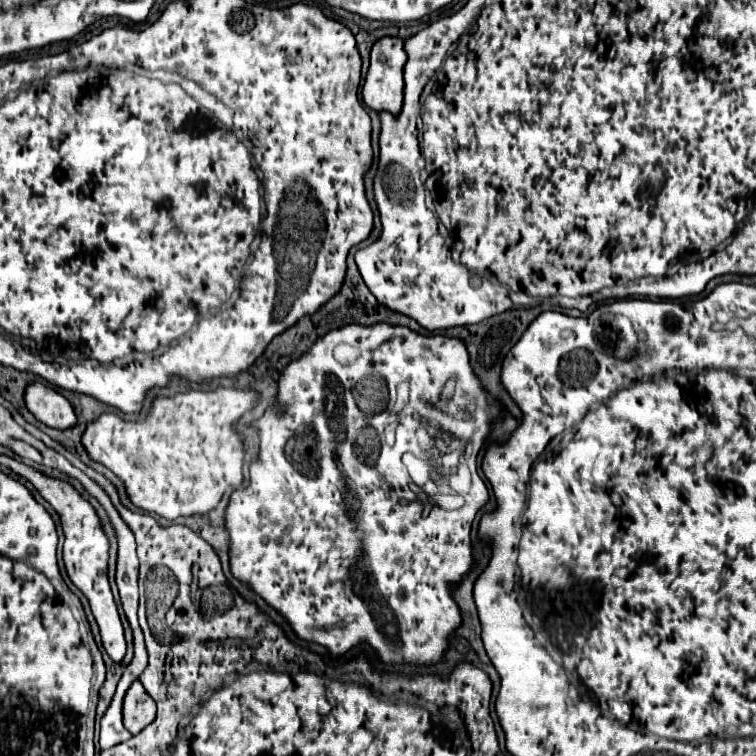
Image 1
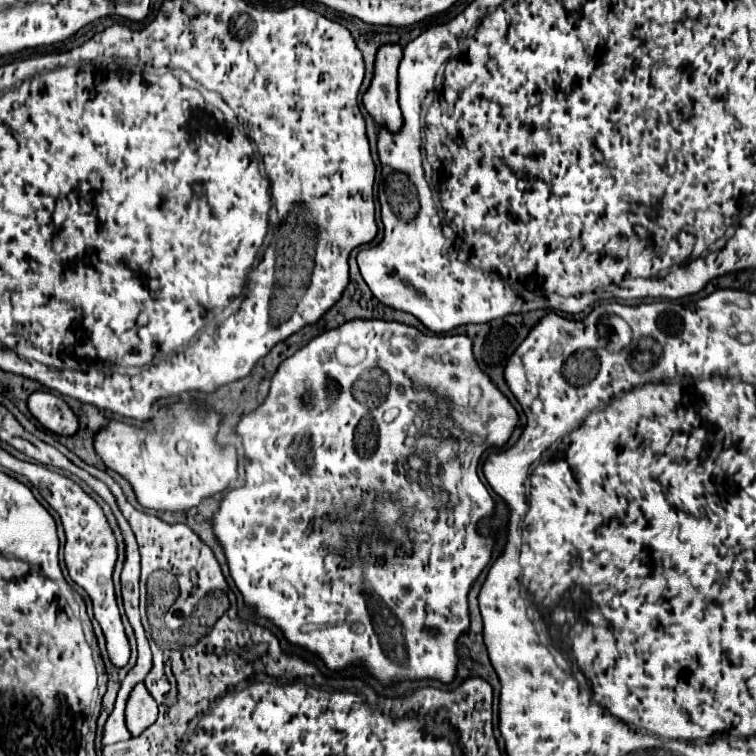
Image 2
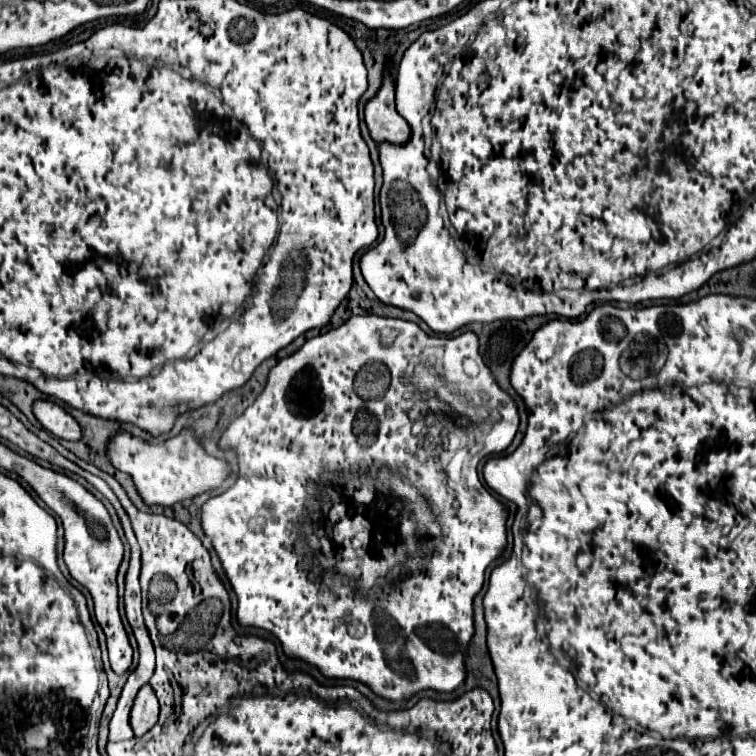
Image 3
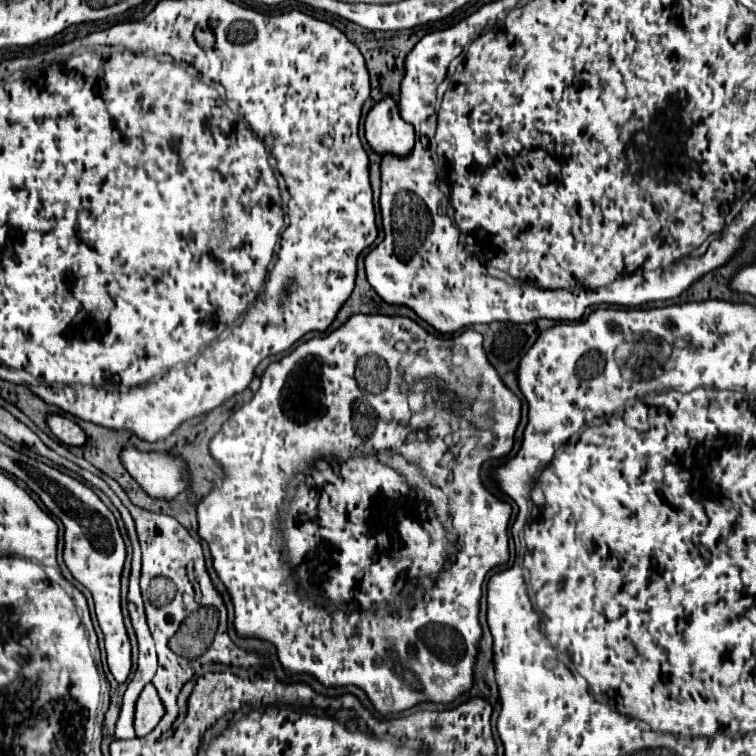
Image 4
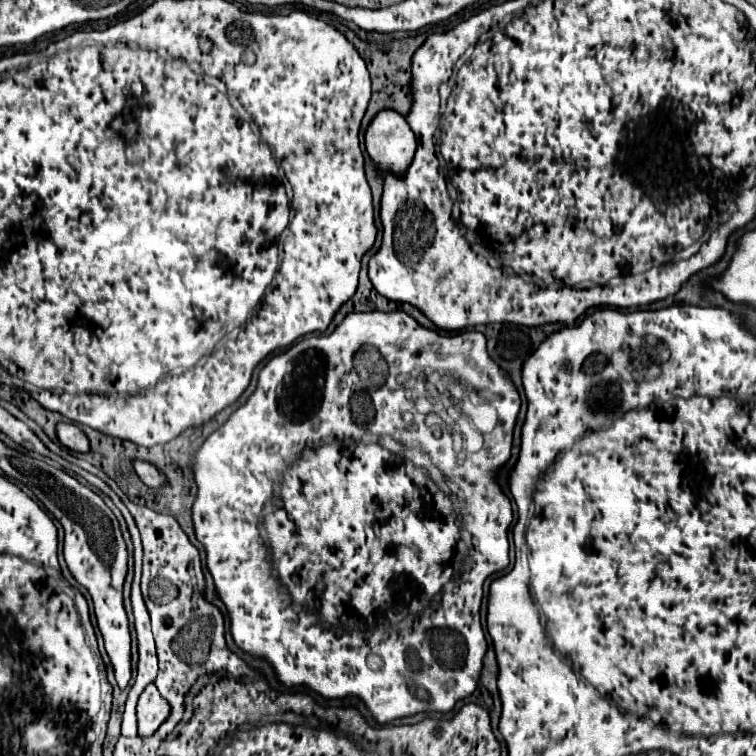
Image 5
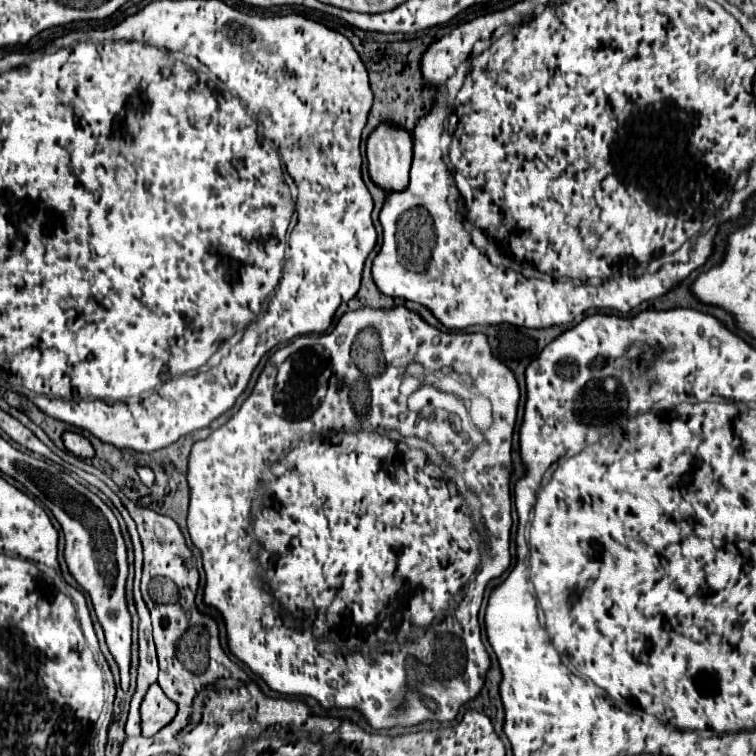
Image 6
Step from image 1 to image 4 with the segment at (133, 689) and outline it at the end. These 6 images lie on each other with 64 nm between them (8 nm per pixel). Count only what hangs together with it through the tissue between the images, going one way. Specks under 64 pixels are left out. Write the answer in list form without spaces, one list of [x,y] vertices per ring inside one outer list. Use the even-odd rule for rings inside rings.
[[[146,684],[136,702],[136,714],[134,714],[136,736],[142,738],[142,736],[150,734],[156,728],[156,724],[160,722],[162,714],[164,714],[164,706],[156,694],[156,688],[152,684]]]

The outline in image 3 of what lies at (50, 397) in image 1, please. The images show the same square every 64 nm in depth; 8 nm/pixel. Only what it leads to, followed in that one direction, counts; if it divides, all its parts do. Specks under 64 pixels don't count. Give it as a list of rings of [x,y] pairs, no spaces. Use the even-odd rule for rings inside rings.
[[[36,400],[32,412],[38,418],[38,422],[54,436],[64,440],[80,440],[78,422],[60,404],[50,400]]]

